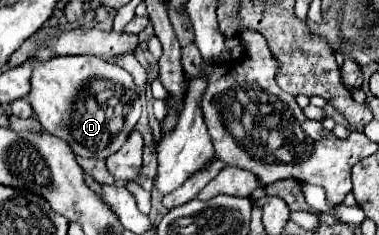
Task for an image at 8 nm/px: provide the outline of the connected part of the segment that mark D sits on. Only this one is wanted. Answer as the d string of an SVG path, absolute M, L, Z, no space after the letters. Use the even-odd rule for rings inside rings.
M59 55L45 63L37 61L31 73L29 105L33 107L41 127L67 141L75 155L101 159L107 159L125 143L125 137L141 115L139 89L135 87L133 77L123 67L91 55ZM85 83L111 83L107 85L111 91L103 89L103 95L97 93L97 97L89 91L87 97L79 99Z

